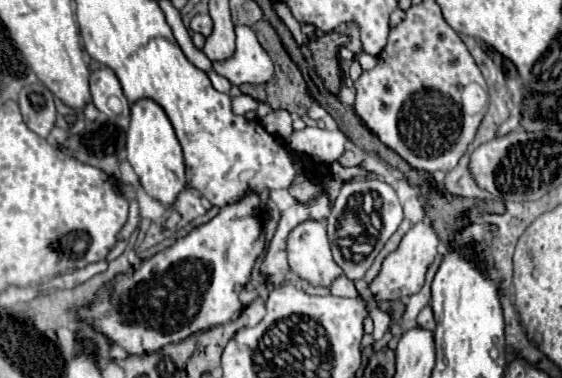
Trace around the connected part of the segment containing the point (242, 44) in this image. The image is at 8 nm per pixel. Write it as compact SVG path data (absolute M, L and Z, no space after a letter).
M236 26L236 52L232 58L216 62L214 70L236 86L266 84L274 78L273 61L248 26Z

